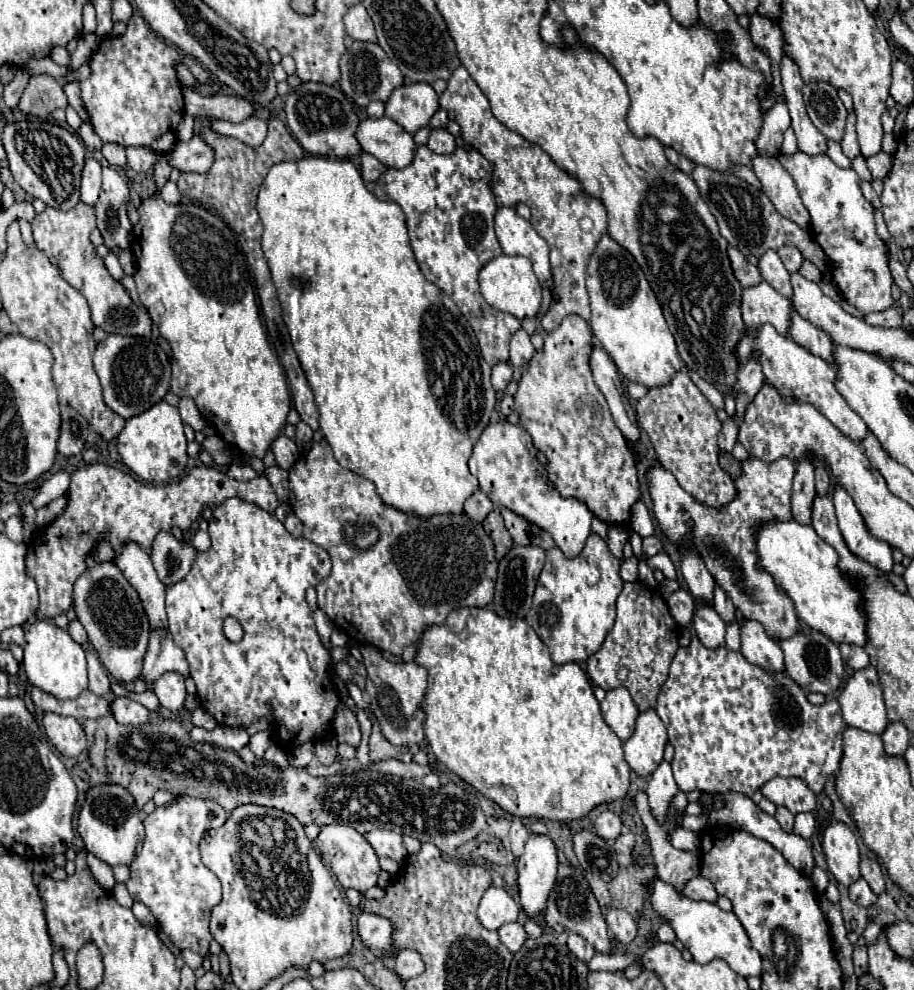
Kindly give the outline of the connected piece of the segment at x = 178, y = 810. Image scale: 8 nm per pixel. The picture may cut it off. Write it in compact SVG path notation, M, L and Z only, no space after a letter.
M180 797L172 811L168 805L156 807L144 819L146 839L142 851L130 863L128 891L134 901L142 901L156 917L162 931L178 949L192 949L198 955L208 953L212 935L208 931L210 909L220 903L220 881L200 861L198 843L208 829L220 827L228 819L226 811L212 799Z

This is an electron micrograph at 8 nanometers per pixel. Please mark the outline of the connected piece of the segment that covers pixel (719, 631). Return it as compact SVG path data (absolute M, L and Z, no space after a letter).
M698 605L698 609L694 611L692 625L694 625L694 631L696 631L696 635L698 635L698 639L700 639L700 643L704 647L714 649L714 647L722 647L724 645L726 623L714 611L714 607Z

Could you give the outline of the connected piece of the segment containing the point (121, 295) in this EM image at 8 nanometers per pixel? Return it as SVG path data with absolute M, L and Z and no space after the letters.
M78 203L70 211L56 211L52 207L46 207L46 211L36 215L32 221L36 247L42 249L46 255L50 255L54 265L60 269L62 277L86 297L90 305L92 321L96 327L104 329L106 333L120 333L120 335L128 333L136 337L150 337L152 321L150 321L148 311L132 303L124 287L116 279L110 277L102 259L96 257L94 253L96 249L90 243L90 233L94 227L96 227L94 207L84 205L84 203Z

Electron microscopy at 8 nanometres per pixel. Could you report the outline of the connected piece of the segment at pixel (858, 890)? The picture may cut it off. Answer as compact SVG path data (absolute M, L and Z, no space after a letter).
M858 879L856 883L852 883L848 891L850 891L850 899L852 899L854 903L862 905L862 907L870 907L870 905L874 905L876 899L878 899L878 895L872 893L870 885L868 885L864 879Z

